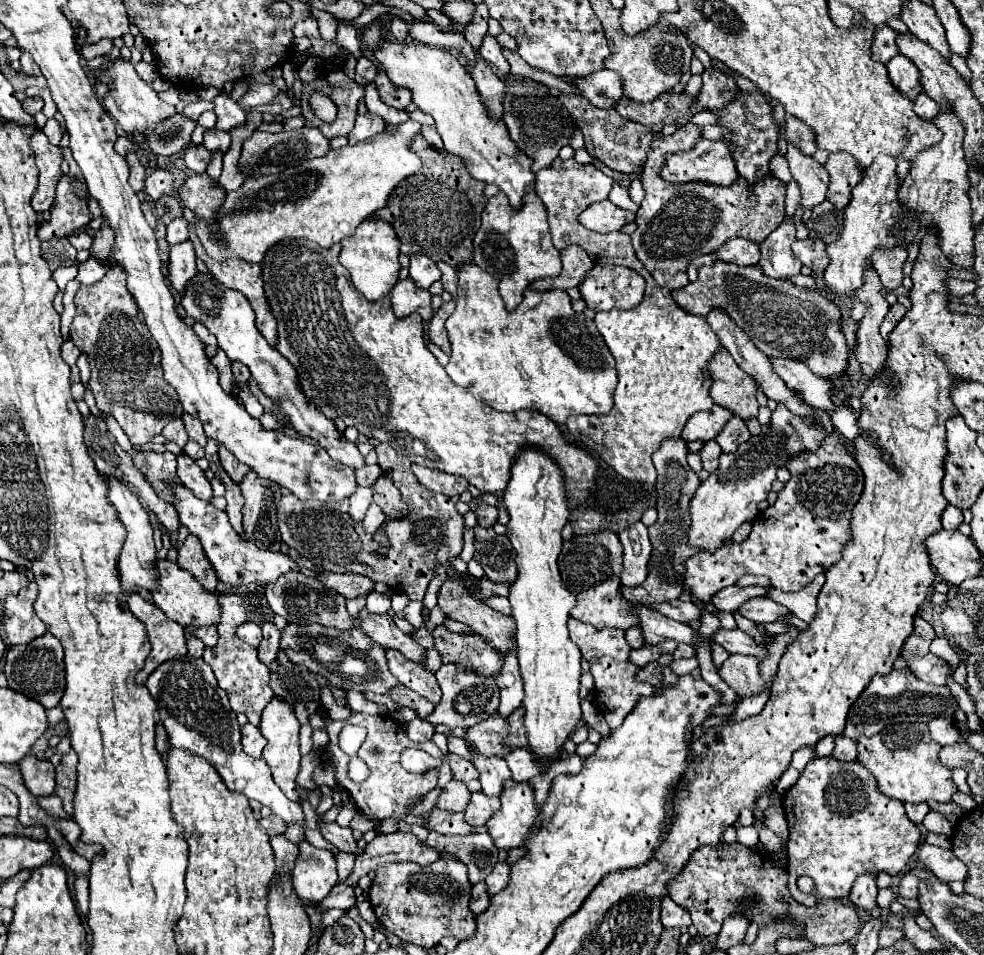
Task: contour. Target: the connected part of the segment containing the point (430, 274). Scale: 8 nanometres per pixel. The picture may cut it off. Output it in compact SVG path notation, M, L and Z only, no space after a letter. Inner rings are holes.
M418 252L410 256L410 278L416 282L418 288L428 288L432 282L440 280L440 270L436 268L436 262Z

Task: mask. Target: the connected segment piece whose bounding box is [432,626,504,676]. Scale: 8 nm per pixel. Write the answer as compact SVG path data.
M438 626L432 636L436 640L436 650L442 654L444 664L456 662L462 664L462 668L474 668L484 676L496 676L504 664L502 654L480 636L454 634L448 632L444 626Z

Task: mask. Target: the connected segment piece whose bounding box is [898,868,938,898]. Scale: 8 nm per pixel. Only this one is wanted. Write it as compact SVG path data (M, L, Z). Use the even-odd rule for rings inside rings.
M924 868L910 870L910 872L906 872L900 878L900 890L898 890L898 894L902 898L918 898L918 884L922 880L938 880L938 878L930 870L924 870Z

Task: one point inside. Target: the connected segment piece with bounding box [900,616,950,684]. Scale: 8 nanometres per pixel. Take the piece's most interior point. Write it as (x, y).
(927, 666)

